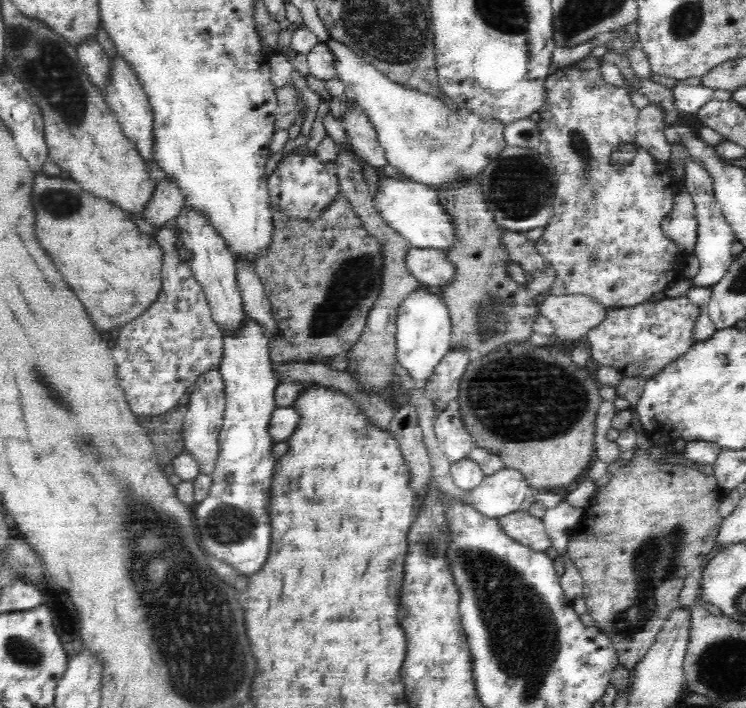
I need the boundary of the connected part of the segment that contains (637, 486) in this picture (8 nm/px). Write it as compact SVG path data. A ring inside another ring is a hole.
M628 376L623 377L616 388L616 395L624 397L630 403L632 417L629 425L634 426L638 432L634 453L627 465L618 467L611 474L600 494L591 499L585 509L585 518L569 535L567 544L568 558L574 562L583 580L583 598L587 612L592 616L595 626L612 641L617 662L628 670L634 670L635 664L644 658L666 622L668 613L679 605L678 596L686 575L704 561L706 556L714 553L715 538L723 521L718 513L721 491L712 475L692 467L687 468L683 464L657 462L649 456L652 442L645 435L634 410L645 384L646 379Z

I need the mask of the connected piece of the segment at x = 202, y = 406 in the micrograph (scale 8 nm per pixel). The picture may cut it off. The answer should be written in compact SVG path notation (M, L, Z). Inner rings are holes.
M220 369L204 371L196 377L188 396L188 411L183 416L185 449L192 454L199 464L199 472L210 475L216 466L219 453L219 434L223 425L226 408L224 379Z

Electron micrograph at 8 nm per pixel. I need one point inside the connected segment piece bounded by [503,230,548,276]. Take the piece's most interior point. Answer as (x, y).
(523, 251)

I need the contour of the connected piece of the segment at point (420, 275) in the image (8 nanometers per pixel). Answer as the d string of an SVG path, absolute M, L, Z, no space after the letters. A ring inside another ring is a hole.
M412 247L405 258L406 268L421 285L444 286L452 280L453 268L442 250Z

